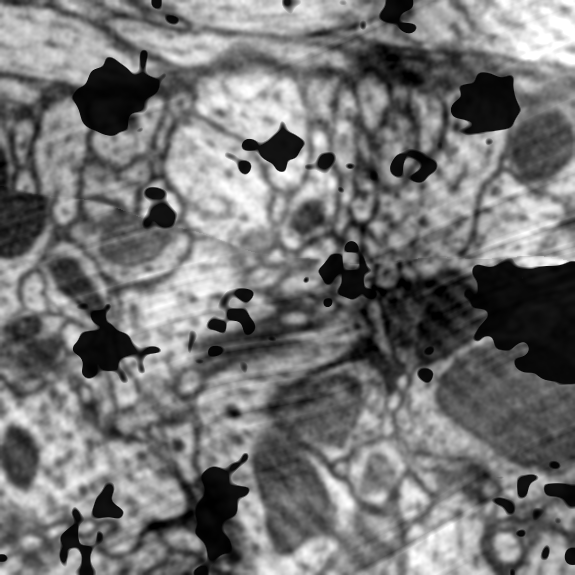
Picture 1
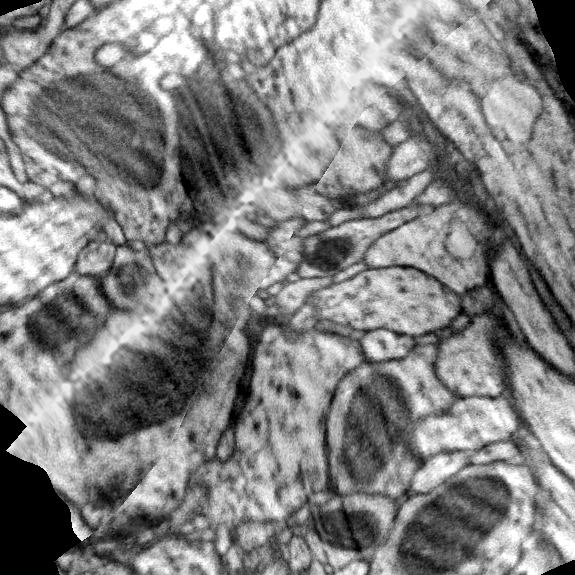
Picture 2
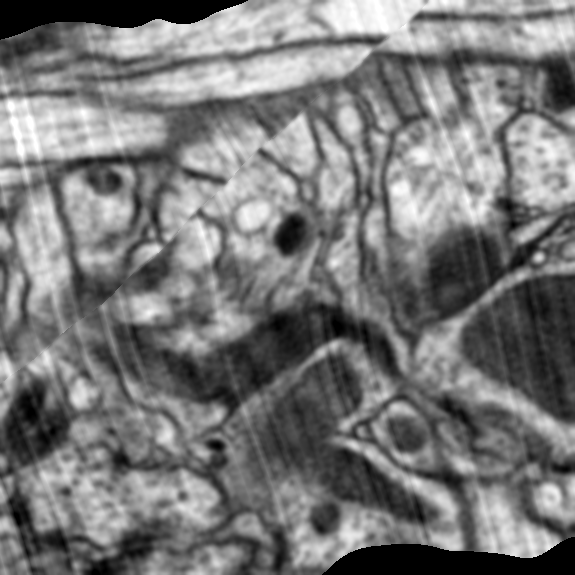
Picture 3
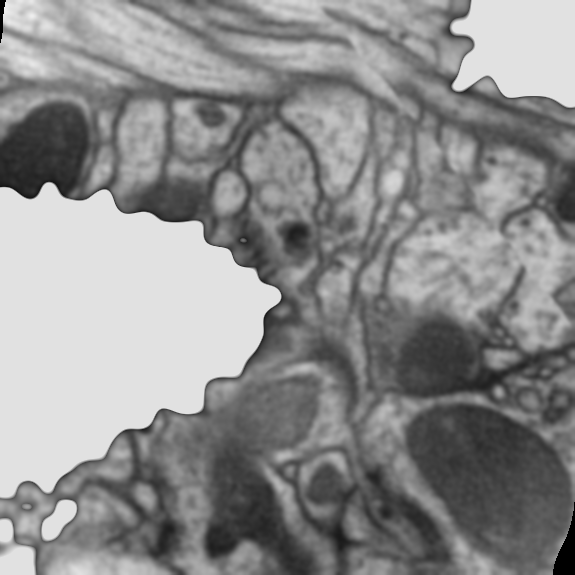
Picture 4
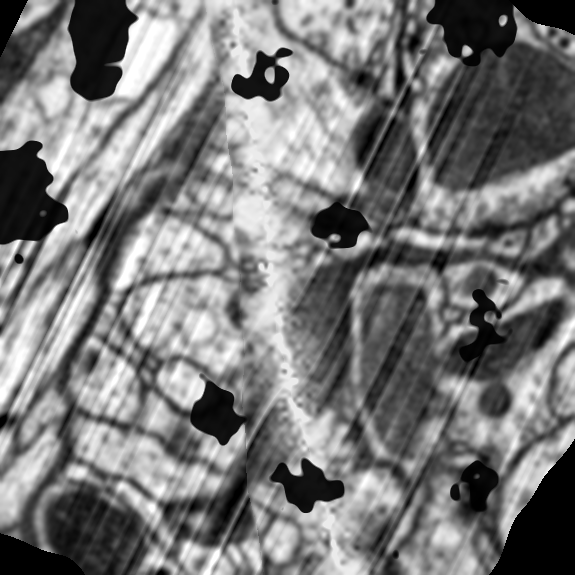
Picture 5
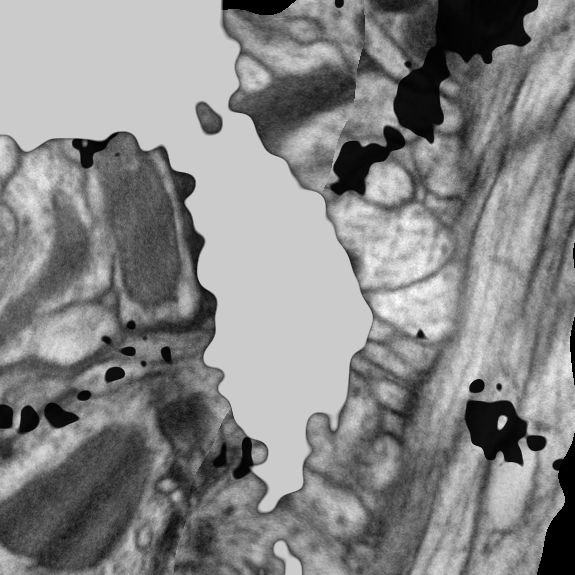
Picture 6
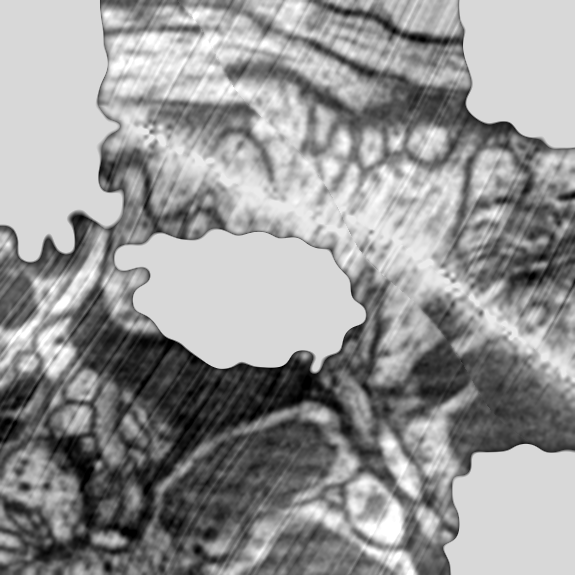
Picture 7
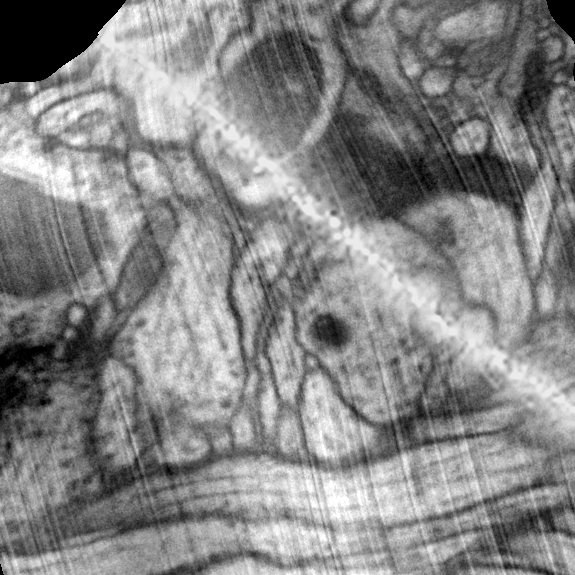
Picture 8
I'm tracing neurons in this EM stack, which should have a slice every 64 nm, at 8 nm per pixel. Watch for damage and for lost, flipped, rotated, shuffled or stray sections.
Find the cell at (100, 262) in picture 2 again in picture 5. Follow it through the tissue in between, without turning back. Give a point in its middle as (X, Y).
(547, 232)

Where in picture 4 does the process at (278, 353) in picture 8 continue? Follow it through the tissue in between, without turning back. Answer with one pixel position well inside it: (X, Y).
(350, 220)

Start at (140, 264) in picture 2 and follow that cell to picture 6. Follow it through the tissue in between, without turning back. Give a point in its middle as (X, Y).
(69, 336)

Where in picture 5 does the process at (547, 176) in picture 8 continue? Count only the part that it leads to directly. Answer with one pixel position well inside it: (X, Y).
(154, 515)

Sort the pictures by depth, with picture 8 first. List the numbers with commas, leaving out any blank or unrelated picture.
8, 6, 7, 5, 3, 4, 1, 2

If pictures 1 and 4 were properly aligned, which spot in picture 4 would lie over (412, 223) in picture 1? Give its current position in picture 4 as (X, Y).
(452, 258)

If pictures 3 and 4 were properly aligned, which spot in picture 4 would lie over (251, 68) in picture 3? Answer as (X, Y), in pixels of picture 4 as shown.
(371, 45)

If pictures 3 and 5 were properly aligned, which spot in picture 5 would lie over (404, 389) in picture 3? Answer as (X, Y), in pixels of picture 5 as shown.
(441, 255)

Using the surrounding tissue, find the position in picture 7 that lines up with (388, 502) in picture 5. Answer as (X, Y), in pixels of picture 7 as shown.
(126, 518)

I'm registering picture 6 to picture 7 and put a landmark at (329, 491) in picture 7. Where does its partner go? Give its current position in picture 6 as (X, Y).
(115, 293)

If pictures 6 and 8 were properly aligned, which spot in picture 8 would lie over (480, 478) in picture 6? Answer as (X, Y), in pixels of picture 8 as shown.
(221, 549)

